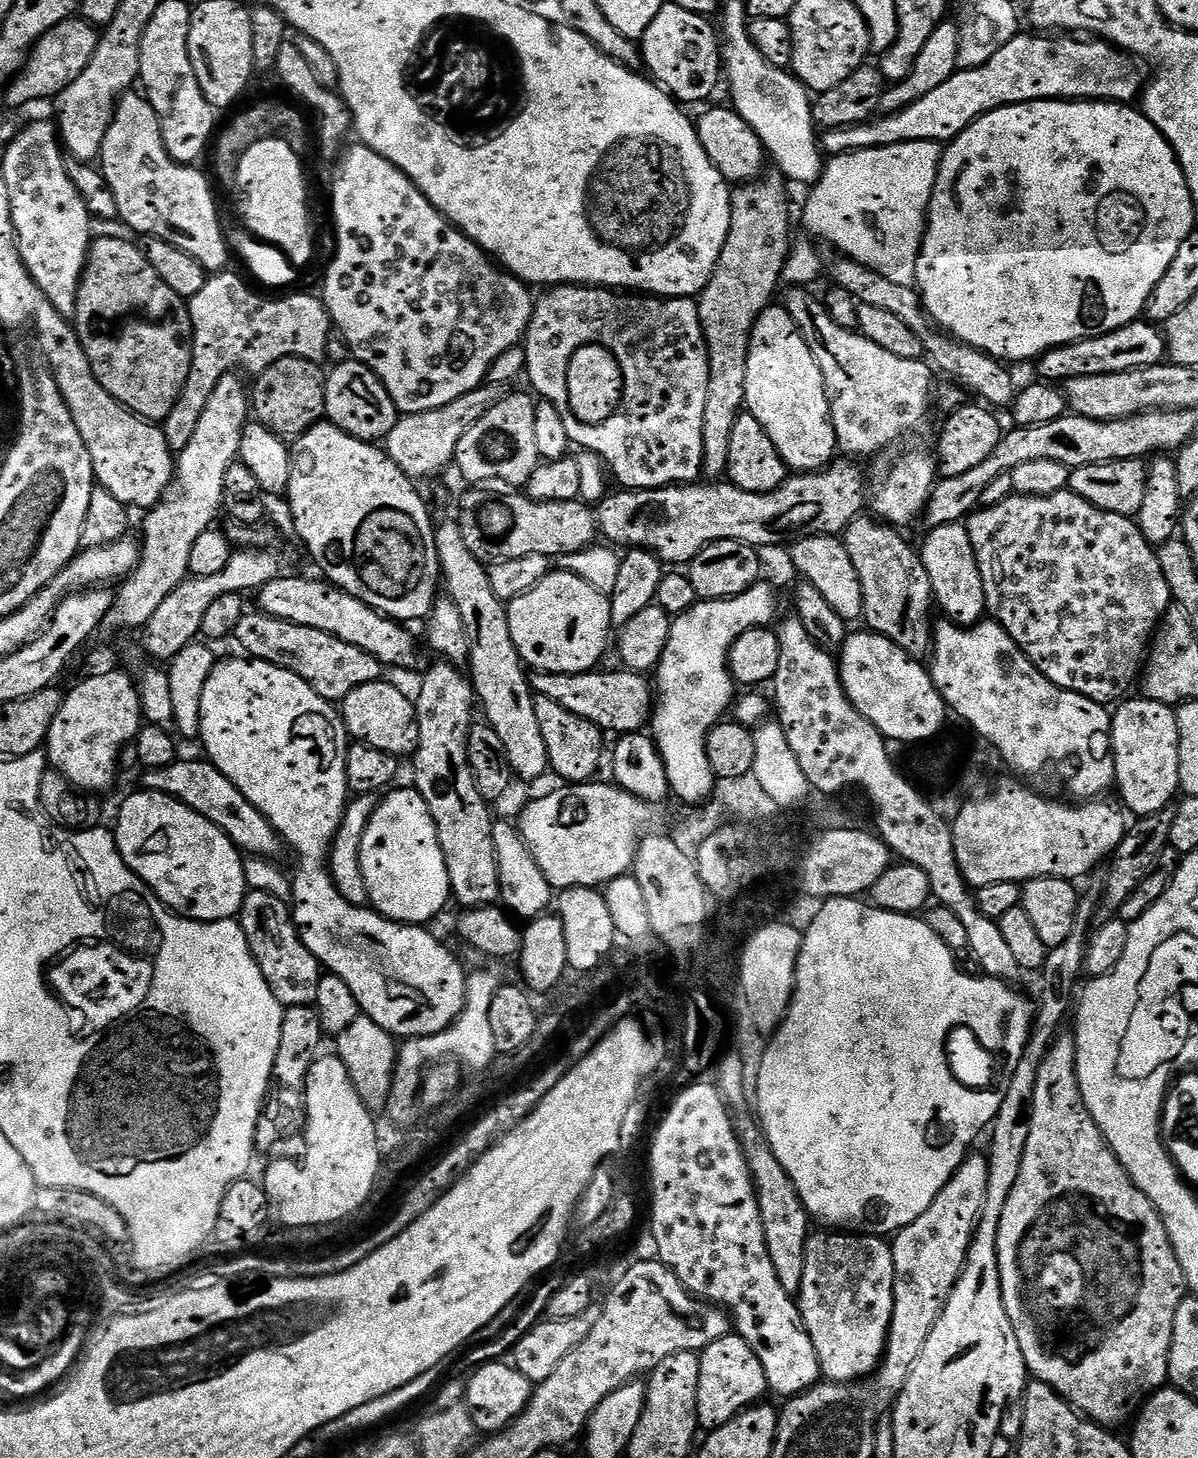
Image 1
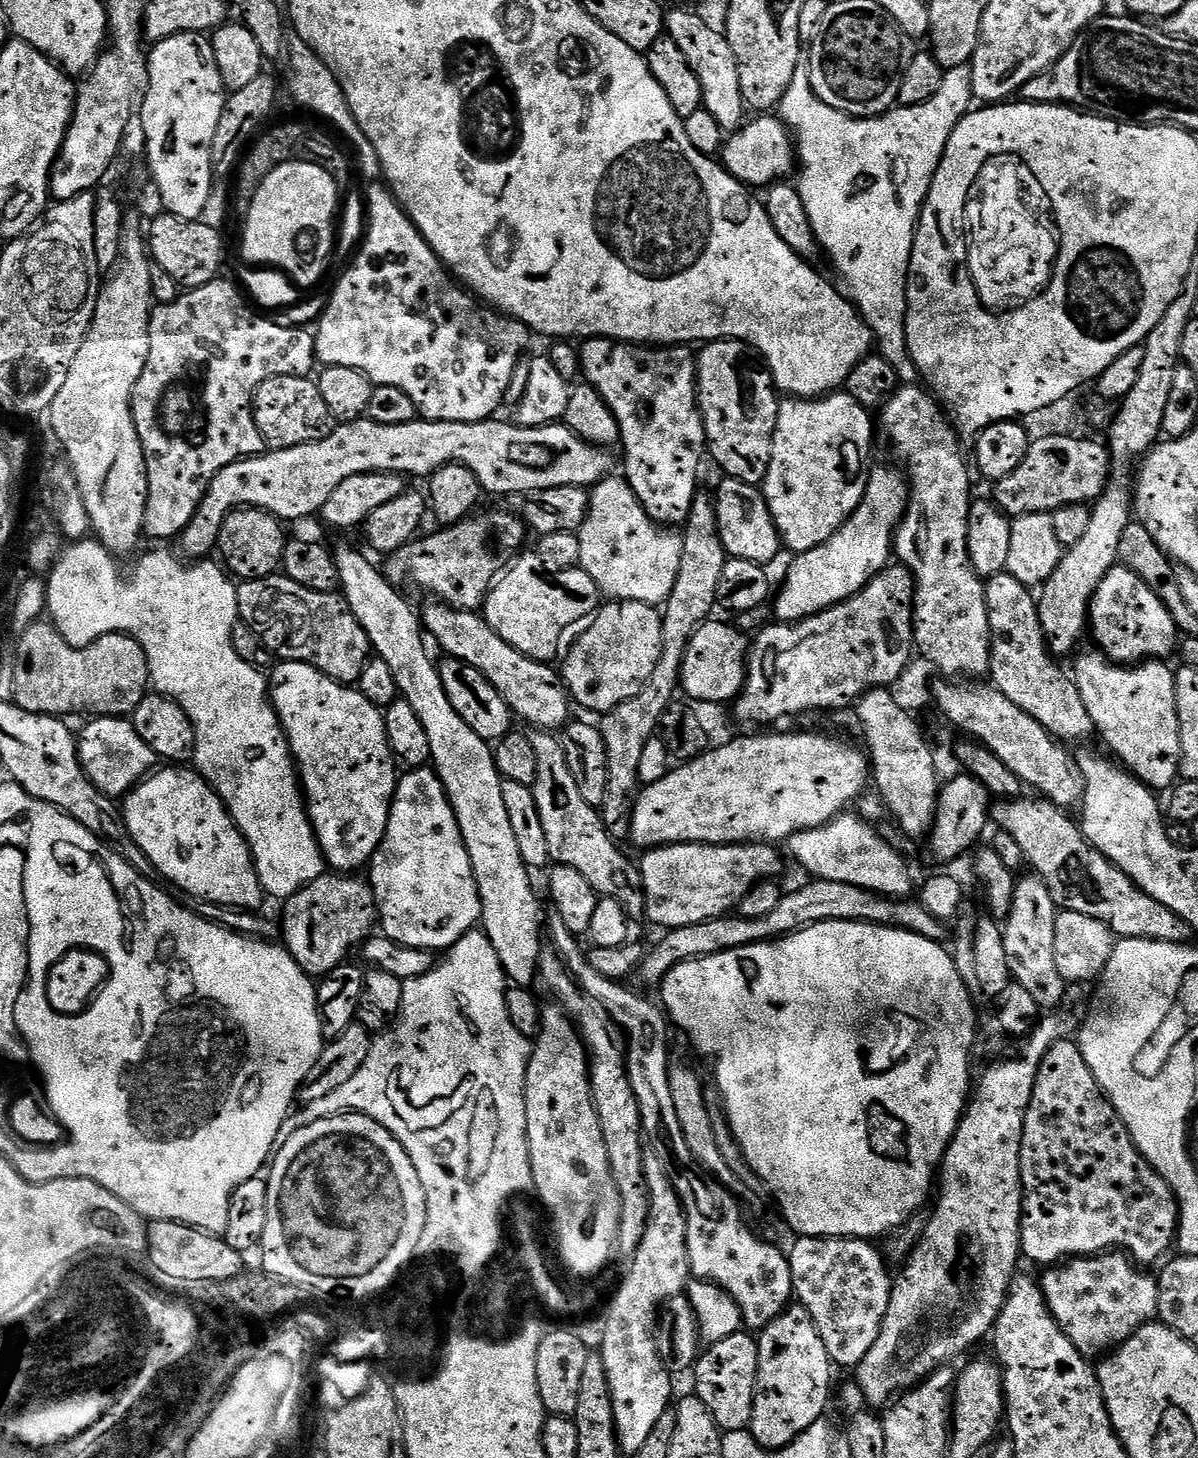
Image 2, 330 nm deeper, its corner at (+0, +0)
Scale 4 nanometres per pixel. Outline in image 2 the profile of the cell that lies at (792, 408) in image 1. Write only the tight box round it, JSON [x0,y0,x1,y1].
[762,390,874,554]

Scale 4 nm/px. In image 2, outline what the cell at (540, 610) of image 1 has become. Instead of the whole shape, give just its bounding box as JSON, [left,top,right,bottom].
[482,554,602,662]

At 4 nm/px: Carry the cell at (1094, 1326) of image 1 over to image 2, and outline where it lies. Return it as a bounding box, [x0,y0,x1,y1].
[1039,1254,1159,1358]

